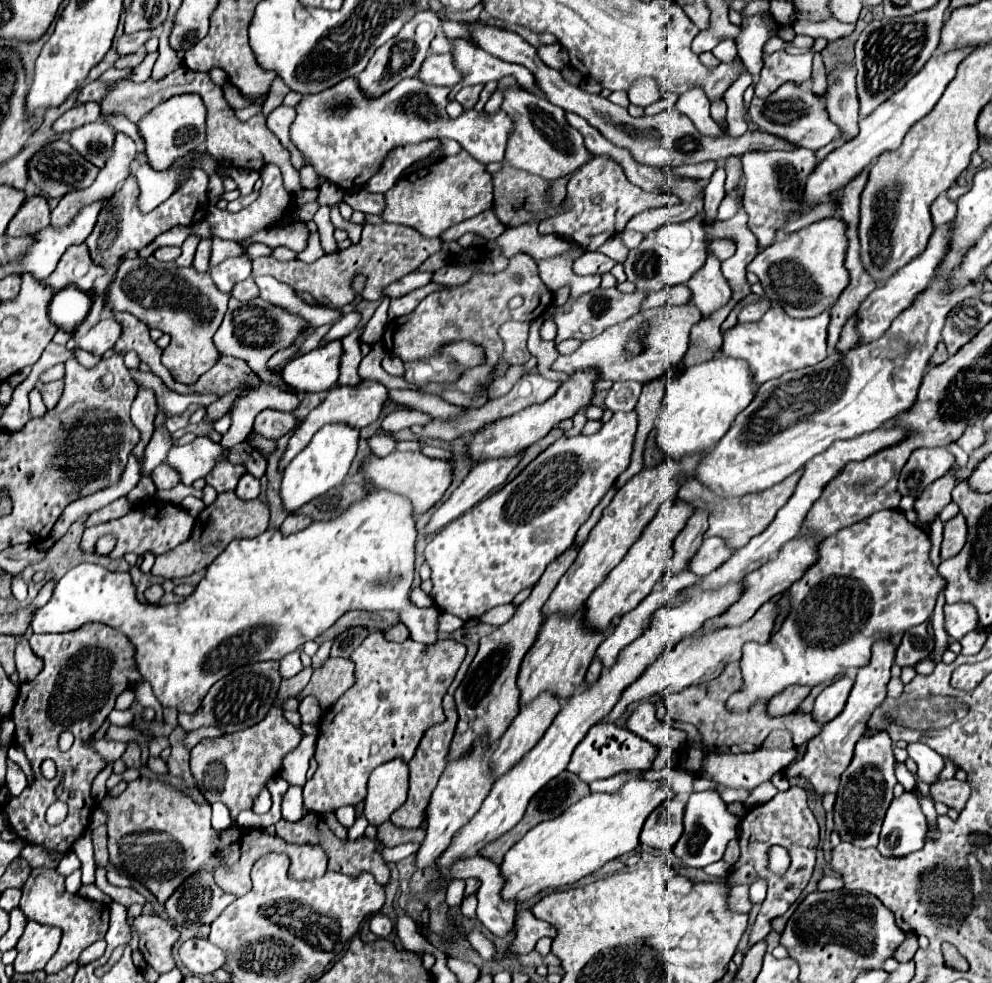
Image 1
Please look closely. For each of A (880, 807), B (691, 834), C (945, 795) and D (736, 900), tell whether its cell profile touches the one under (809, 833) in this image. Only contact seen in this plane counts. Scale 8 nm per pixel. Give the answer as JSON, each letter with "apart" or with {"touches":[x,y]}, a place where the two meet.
{"A":"apart","B":{"touches":[738,829]},"C":"apart","D":{"touches":[741,883]}}

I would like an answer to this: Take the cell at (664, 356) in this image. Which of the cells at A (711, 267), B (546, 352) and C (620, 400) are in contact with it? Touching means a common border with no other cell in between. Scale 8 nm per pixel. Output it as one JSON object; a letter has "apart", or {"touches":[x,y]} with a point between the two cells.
{"A":{"touches":[696,307]},"B":{"touches":[557,370]},"C":{"touches":[629,380]}}

